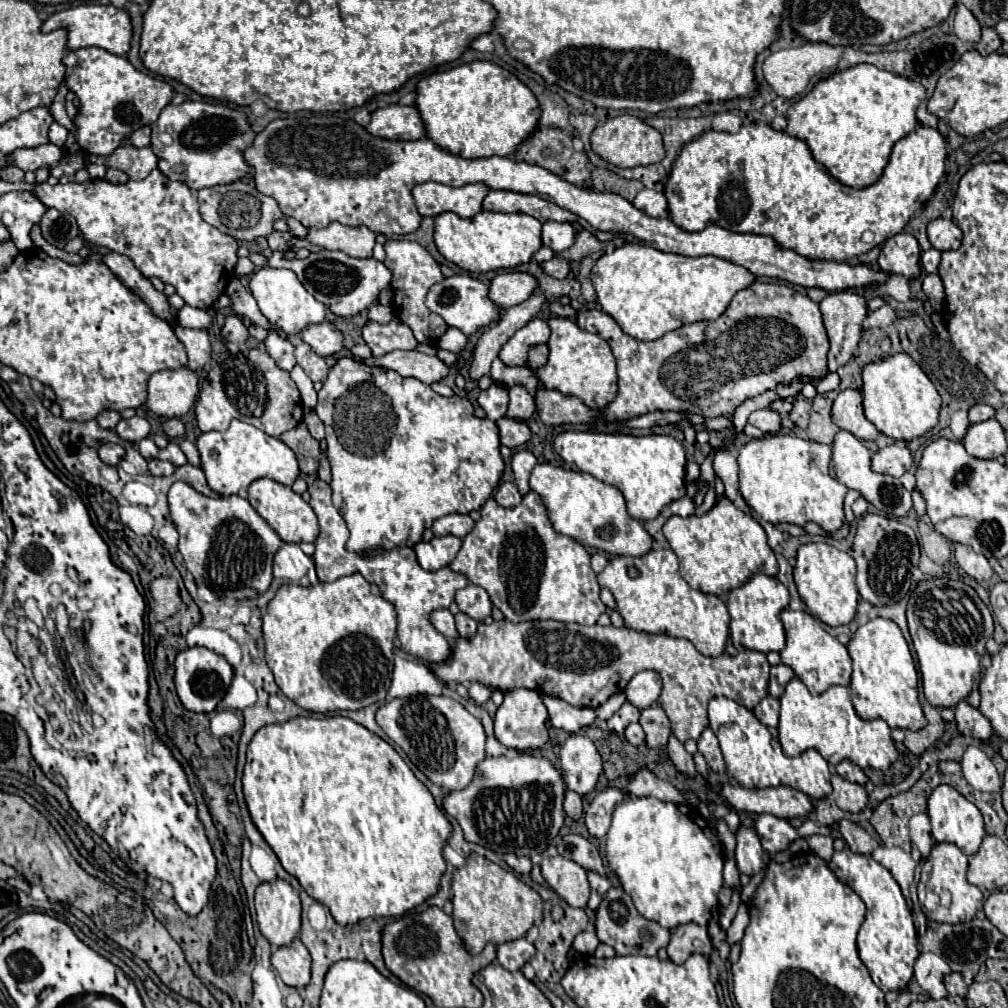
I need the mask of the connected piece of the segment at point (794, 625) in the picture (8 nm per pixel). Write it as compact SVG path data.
M784 609L780 613L780 621L786 629L786 647L780 651L782 663L792 667L794 675L808 687L812 695L820 695L832 685L850 685L852 659L846 647L836 637L826 633L816 617L806 611Z

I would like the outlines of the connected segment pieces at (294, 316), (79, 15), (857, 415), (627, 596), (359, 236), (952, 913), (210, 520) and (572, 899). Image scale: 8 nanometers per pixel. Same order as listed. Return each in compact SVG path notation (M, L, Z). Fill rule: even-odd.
M262 267L258 271L252 273L250 279L250 293L258 303L260 313L278 329L282 329L288 337L298 335L300 331L304 331L308 325L318 325L324 321L326 315L326 307L316 301L304 287L302 283L296 279L296 275L288 269L270 269L270 267Z
M76 5L70 9L64 9L60 13L54 13L48 17L40 31L50 33L54 29L66 29L68 33L68 51L76 51L82 47L100 47L106 49L114 55L126 55L130 49L130 39L132 39L132 25L130 17L124 9L118 9L114 5Z
M846 389L836 397L832 405L832 421L862 441L874 441L878 437L876 427L864 415L862 395L856 389Z
M652 549L642 557L612 557L606 569L598 575L600 587L606 587L616 597L618 611L624 619L624 627L642 633L664 633L670 637L684 637L708 657L724 653L730 615L722 599L692 589L678 571L678 557L672 549ZM628 565L640 569L640 577L628 577Z
M338 221L322 229L308 229L302 239L328 251L344 251L346 255L356 259L372 257L372 249L376 243L376 235L368 227L346 227Z
M936 843L930 857L926 859L924 867L922 867L922 875L920 875L920 883L918 883L918 897L920 903L924 903L924 895L928 889L932 891L940 891L940 889L948 889L952 895L952 903L950 907L946 907L942 913L934 913L932 919L938 923L968 923L974 919L976 911L982 907L982 891L976 885L970 885L966 881L966 869L968 869L968 857L952 843Z
M176 481L168 491L170 519L178 529L178 551L186 561L186 569L198 585L208 587L222 599L254 599L272 583L272 559L282 539L254 511L254 507L238 497L204 497L188 483Z
M562 855L546 857L542 861L542 875L546 883L570 905L570 907L586 907L590 897L590 885L586 879L586 871Z

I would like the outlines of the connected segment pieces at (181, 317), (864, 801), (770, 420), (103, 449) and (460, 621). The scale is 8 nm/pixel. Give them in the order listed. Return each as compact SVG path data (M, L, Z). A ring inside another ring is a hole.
M184 305L178 313L178 325L180 327L192 327L192 329L210 329L212 317L204 309L196 309L190 305Z
M832 775L832 787L834 787L834 801L842 811L860 813L868 805L868 795L862 785L850 783L840 775Z
M760 409L760 411L754 411L750 417L748 417L748 423L762 429L764 433L776 433L780 431L780 415L772 409Z
M102 443L98 455L106 465L118 465L118 461L124 457L124 449L116 443Z
M458 613L458 615L456 615L456 627L458 627L458 633L460 633L460 637L466 637L466 639L470 639L472 635L476 635L478 623L476 623L474 619L470 619L468 615L464 615L464 613Z

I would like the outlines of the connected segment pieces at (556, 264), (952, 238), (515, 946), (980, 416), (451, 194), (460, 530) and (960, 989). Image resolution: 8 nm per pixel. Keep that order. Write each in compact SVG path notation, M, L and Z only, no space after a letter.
M552 257L550 261L544 261L544 263L540 263L540 267L542 267L542 271L546 273L546 275L552 275L554 279L564 279L566 275L568 275L568 271L570 271L570 263L566 261L566 259L562 259L562 257Z
M936 219L928 223L928 239L934 249L938 251L950 251L958 249L962 241L962 231L950 221L950 219Z
M524 937L502 943L502 945L498 945L496 951L498 951L498 957L496 957L498 963L508 971L518 971L524 963L528 963L532 959L532 955L536 955L536 947L530 941L526 941Z
M974 405L970 411L968 411L968 421L970 423L980 423L980 421L986 421L990 417L994 417L994 409L990 405Z
M428 181L412 189L412 199L422 217L436 217L446 211L452 211L458 217L474 217L482 211L482 199L486 193L488 187L484 183L454 189Z
M446 515L440 517L438 521L434 521L432 531L436 537L444 537L444 535L454 535L454 537L464 537L468 535L468 531L472 531L474 521L470 515Z
M950 973L950 975L946 975L946 977L944 977L944 983L946 983L946 989L948 989L950 997L960 997L960 999L966 997L968 987L966 987L966 983L964 983L964 979L962 979L960 973Z

